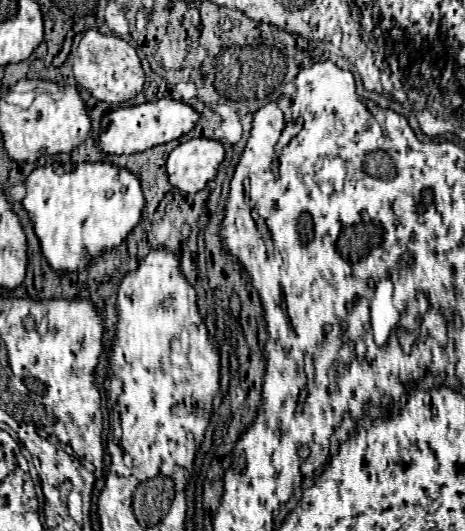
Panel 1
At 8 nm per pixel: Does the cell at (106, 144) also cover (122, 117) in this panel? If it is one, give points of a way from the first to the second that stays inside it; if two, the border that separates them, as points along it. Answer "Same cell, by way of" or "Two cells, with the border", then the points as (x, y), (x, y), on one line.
Same cell, by way of (118, 133)

